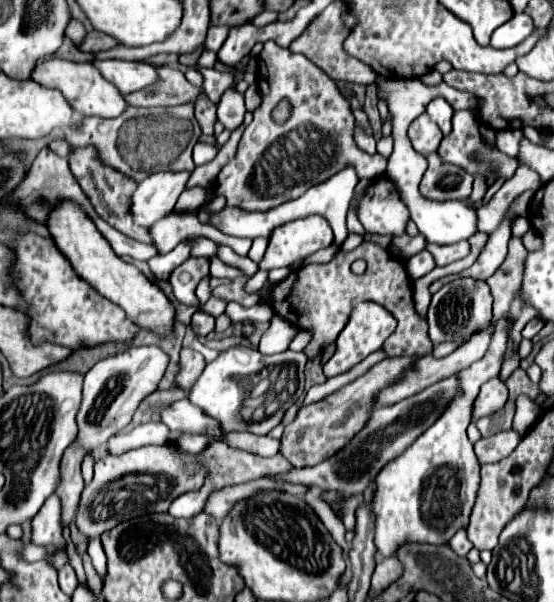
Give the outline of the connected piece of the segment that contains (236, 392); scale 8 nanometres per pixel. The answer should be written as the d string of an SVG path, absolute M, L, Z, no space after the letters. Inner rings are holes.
M232 346L224 352L220 352L220 356L216 360L212 360L204 372L200 374L200 378L196 380L196 384L192 386L192 392L190 392L190 402L198 408L202 408L210 418L214 418L220 428L224 432L242 432L242 430L250 430L254 434L268 434L278 422L282 422L282 416L289 408L290 404L294 404L295 401L300 397L305 387L305 375L304 370L307 363L307 357L303 352L294 352L290 349L285 352L274 354L271 356L262 356L258 350L250 348L250 346ZM294 365L297 369L297 380L298 387L295 394L291 397L289 402L286 402L276 414L276 418L266 418L262 422L256 422L256 424L244 424L240 420L240 408L242 408L242 390L240 390L240 384L238 384L238 378L244 378L248 374L258 374L260 370L267 368L268 366L284 366Z

